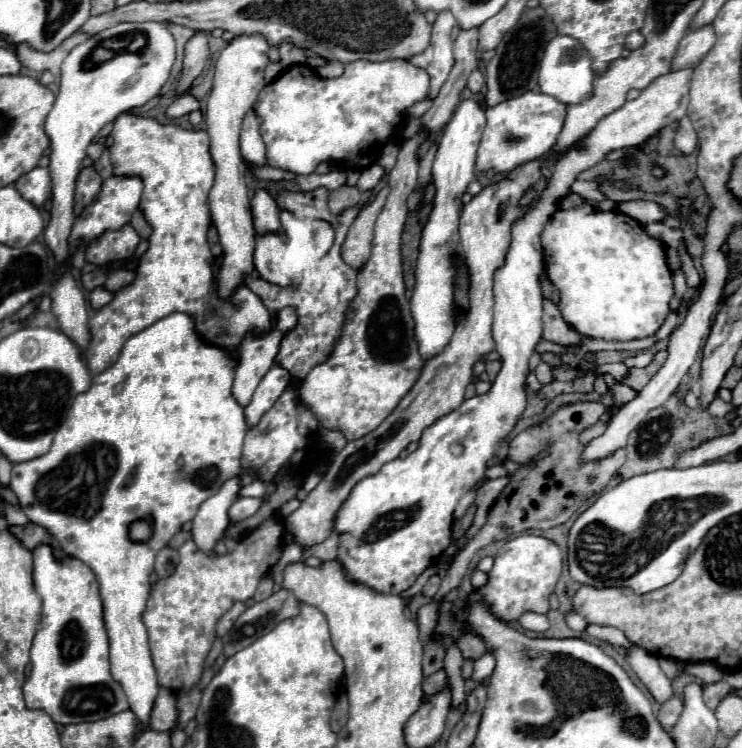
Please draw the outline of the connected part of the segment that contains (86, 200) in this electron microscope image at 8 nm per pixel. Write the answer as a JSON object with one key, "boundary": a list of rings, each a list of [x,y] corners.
{"boundary":[[[84,168],[79,172],[74,195],[75,216],[79,216],[82,210],[98,196],[100,184],[102,178],[96,174],[94,168]]]}

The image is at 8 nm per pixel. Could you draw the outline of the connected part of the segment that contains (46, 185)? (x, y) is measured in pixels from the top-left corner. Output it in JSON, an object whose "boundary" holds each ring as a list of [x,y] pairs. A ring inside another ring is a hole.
{"boundary":[[[34,168],[32,172],[24,174],[14,188],[34,206],[42,206],[46,198],[51,195],[51,176],[48,168]]]}

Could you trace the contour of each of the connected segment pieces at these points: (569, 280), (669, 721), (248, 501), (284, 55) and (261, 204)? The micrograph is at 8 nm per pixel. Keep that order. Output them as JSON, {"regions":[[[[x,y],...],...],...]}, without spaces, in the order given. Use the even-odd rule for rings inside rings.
{"regions":[[[[580,204],[574,208],[560,208],[548,220],[542,232],[544,268],[548,280],[560,292],[560,312],[564,322],[578,334],[600,340],[634,340],[648,338],[664,324],[670,300],[674,298],[674,284],[666,262],[664,244],[644,232],[644,228],[630,216],[618,210],[598,210],[592,204]]],[[[672,696],[672,698],[670,698],[668,702],[664,702],[664,704],[660,706],[660,710],[658,710],[658,722],[660,722],[660,726],[662,726],[666,732],[670,732],[672,726],[676,724],[680,712],[682,712],[682,700],[680,700],[678,696]]],[[[238,498],[232,508],[230,508],[230,520],[232,522],[242,522],[250,516],[256,514],[256,510],[262,506],[262,498]]],[[[280,44],[278,50],[280,50],[280,66],[282,68],[294,66],[294,64],[304,64],[306,62],[306,52],[302,48],[298,48],[298,46]]],[[[256,190],[252,198],[252,216],[258,234],[280,232],[280,210],[276,200],[266,190]]]]}

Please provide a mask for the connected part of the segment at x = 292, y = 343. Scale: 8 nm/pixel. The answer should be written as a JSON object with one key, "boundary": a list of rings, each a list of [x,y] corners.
{"boundary":[[[362,200],[358,206],[346,208],[344,212],[340,212],[336,216],[336,240],[334,240],[334,246],[318,262],[318,268],[314,272],[310,272],[310,274],[304,276],[304,282],[302,282],[300,288],[290,288],[290,286],[282,288],[282,286],[266,282],[262,278],[246,276],[246,286],[256,296],[260,296],[260,300],[264,302],[264,306],[272,314],[276,314],[284,306],[292,306],[298,312],[298,326],[284,336],[284,340],[280,344],[280,352],[276,356],[276,362],[282,364],[292,374],[292,378],[296,378],[296,380],[302,380],[316,364],[320,364],[320,362],[324,362],[328,358],[328,354],[330,354],[336,338],[340,336],[342,322],[344,322],[344,312],[346,312],[350,300],[356,296],[356,270],[350,268],[342,260],[340,248],[344,244],[348,228],[352,226],[352,222],[356,220],[356,216],[364,208],[364,202],[366,200]]]}

